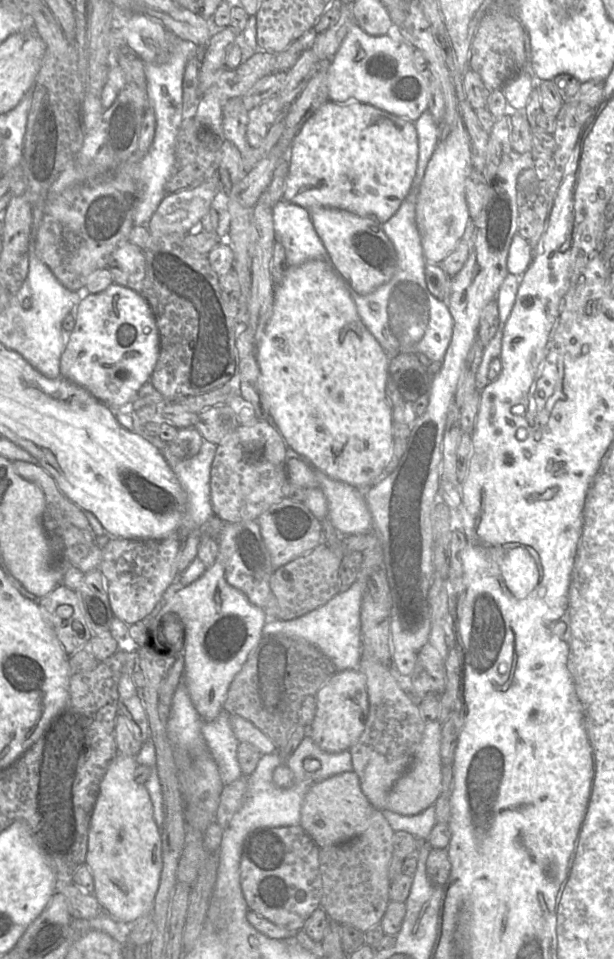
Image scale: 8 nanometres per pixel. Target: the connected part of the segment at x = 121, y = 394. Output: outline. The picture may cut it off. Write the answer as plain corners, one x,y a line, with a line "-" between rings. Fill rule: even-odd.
112,283
104,291
83,298
77,305
75,320
60,358
60,377
86,389
110,408
126,404
150,381
159,356
159,331
148,302
132,289

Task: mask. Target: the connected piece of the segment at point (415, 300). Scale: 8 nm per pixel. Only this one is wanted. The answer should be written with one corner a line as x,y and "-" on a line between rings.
427,109
414,122
418,137
418,161
416,175
411,192
404,199
400,208
381,227
392,242
397,256
396,270
391,279
375,291
367,295
359,295
350,291
355,301
358,315
370,333
376,338
381,347
389,356
403,353
424,354
431,361
443,361
453,333
453,319
446,301
441,301
431,294
425,280
426,259
423,253
421,235
416,223
416,199
418,188
423,180
427,164
440,140
439,124
433,119

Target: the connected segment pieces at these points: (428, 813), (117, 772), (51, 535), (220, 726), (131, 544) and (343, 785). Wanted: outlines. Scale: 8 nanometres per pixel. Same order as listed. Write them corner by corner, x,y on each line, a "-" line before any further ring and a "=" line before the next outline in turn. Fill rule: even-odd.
433,805
421,813
411,816
400,815
385,809
381,811
394,832
405,831
414,837
426,840
428,840
430,832
436,823
435,807
=
121,753
109,764
91,817
85,860
85,865
89,867
94,879
93,896
104,911
127,926
131,926
144,915
152,915
163,867
161,832
154,820
149,793
146,787
134,778
137,766
135,757
=
25,461
12,463
20,477
37,485
45,495
42,525
49,543
50,565
53,570
64,576
69,569
76,568
89,554
96,545
98,536
94,533
83,510
61,492
55,480
41,466
=
224,708
213,721
202,726
202,735
217,764
224,785
243,776
237,750
240,744
231,727
231,714
=
177,533
162,540
123,539
108,536
110,540
103,548
103,558
99,569
105,580
114,616
128,625
133,625
148,618
155,611
166,589
177,580
179,575
176,568
176,556
181,542
=
344,772
331,776
307,792
301,810
301,826
320,849
347,842
369,825
373,807
363,794
358,775

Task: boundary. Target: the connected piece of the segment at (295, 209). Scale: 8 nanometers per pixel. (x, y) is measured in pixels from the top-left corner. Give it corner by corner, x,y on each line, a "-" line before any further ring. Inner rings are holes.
281,199
273,205
272,216
276,240
278,239
285,249
288,266
296,266
314,259
329,261
325,246
313,226
308,209

